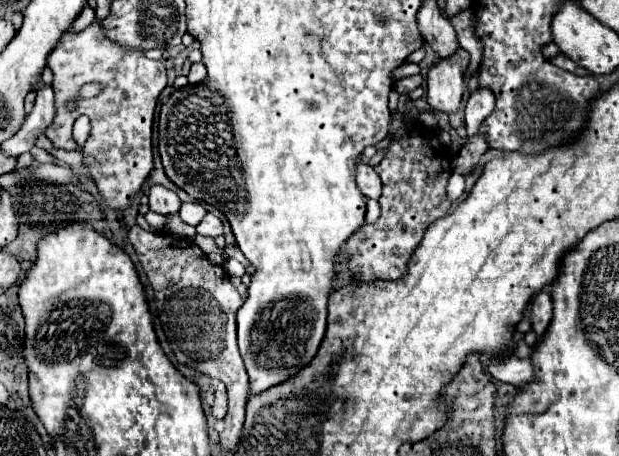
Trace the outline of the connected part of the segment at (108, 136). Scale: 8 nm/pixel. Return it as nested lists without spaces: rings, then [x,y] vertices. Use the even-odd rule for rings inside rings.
[[[93,21],[81,33],[67,31],[49,55],[47,65],[53,71],[57,115],[45,135],[59,149],[79,149],[71,137],[71,129],[79,115],[87,115],[91,119],[91,135],[81,147],[83,163],[107,207],[115,211],[127,209],[153,169],[153,113],[157,97],[167,85],[165,63],[161,59],[147,59],[143,51],[133,51],[105,39],[105,29],[99,21]],[[91,81],[101,85],[101,93],[93,99],[77,101],[79,87]],[[67,103],[75,103],[75,109],[69,109]]]

